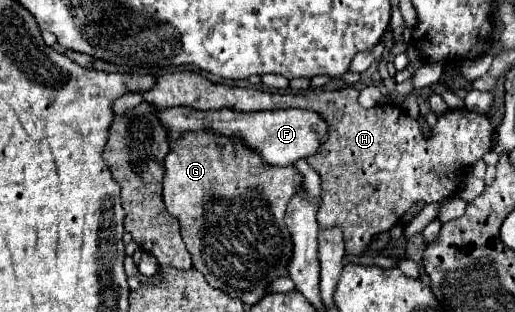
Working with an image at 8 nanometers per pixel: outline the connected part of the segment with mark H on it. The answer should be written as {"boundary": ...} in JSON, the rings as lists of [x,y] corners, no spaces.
{"boundary":[[[176,72],[176,74],[162,74],[156,78],[156,84],[144,92],[144,100],[160,106],[190,106],[196,110],[218,110],[230,108],[238,112],[254,112],[254,110],[276,110],[276,108],[310,108],[316,110],[320,116],[326,118],[330,124],[330,134],[322,140],[322,150],[316,156],[310,156],[306,162],[312,164],[320,172],[322,178],[322,206],[316,214],[318,224],[322,230],[338,226],[344,234],[346,252],[354,256],[362,256],[368,252],[368,246],[374,236],[388,232],[404,212],[418,200],[422,202],[440,202],[446,196],[454,194],[458,188],[456,172],[460,166],[470,166],[484,156],[493,145],[494,128],[490,119],[478,112],[462,110],[448,110],[446,114],[438,116],[437,123],[432,129],[432,136],[426,140],[420,132],[418,120],[410,118],[404,108],[400,106],[376,106],[376,108],[362,108],[358,104],[358,92],[354,88],[342,90],[316,90],[306,96],[298,94],[270,94],[268,90],[252,87],[234,87],[214,84],[196,72]]]}

